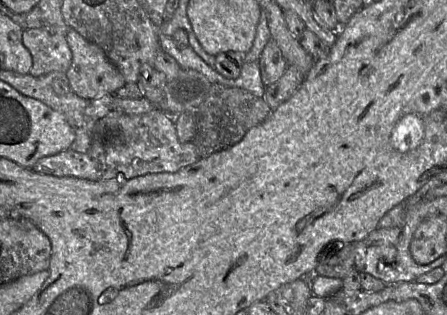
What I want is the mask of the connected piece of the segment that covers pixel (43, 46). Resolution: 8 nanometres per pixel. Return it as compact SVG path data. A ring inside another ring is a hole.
M29 28L23 30L22 41L32 55L30 75L39 77L51 72L68 71L72 62L72 52L66 35Z

